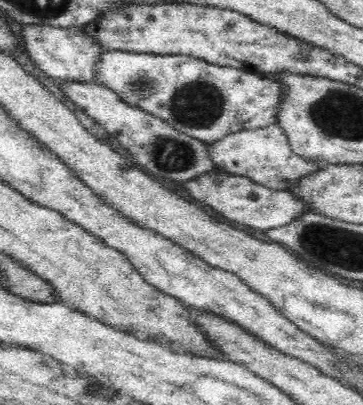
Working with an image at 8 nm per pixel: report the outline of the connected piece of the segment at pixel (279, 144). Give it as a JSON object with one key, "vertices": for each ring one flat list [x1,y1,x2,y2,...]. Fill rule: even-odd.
{"vertices":[[277,124,234,133,222,141,212,142,212,157,215,158,215,164,219,166,220,171,248,177,254,183,272,190,296,189,302,179,320,173,323,168,316,161,294,154,288,136]]}

